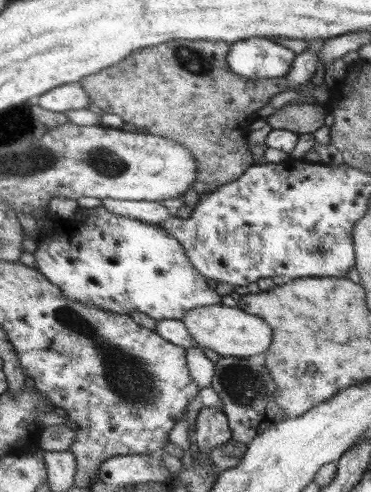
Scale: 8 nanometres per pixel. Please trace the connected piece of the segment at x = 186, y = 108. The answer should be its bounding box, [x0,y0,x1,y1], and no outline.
[79,40,290,195]

